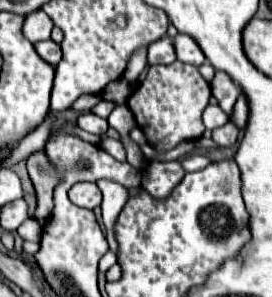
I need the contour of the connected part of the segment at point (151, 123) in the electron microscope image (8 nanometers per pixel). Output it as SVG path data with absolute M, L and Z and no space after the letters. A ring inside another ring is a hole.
M175 61L173 65L151 65L143 83L129 97L127 105L133 111L147 143L157 153L165 153L175 149L185 139L199 139L203 135L205 125L201 121L201 115L209 103L209 97L209 83L201 77L197 67Z

